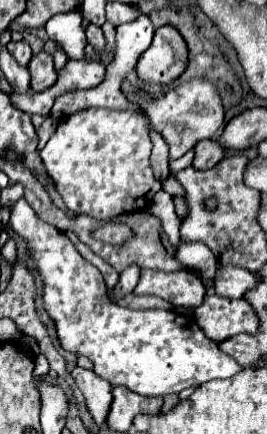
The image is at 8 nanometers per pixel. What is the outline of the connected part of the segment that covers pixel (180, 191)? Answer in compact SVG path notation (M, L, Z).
M172 176L162 182L162 190L168 192L170 196L182 196L182 198L184 198L184 188L182 188L180 182L176 182L176 178L172 178Z

